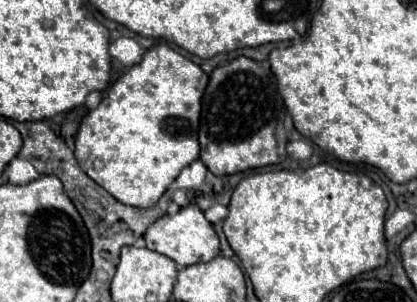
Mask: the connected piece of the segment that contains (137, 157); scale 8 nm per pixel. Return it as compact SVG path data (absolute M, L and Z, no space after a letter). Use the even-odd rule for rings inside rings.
M166 42L151 47L143 61L119 77L101 103L81 119L75 137L75 157L81 169L123 205L153 207L165 189L175 181L177 173L199 157L197 129L201 97L207 81L209 77L201 71L199 65L173 51Z

